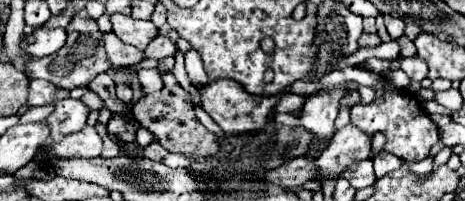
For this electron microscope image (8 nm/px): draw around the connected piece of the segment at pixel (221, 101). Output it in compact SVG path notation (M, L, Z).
M222 79L222 81L212 81L208 87L200 89L200 97L202 97L202 107L204 111L222 127L224 133L228 135L254 135L266 129L266 119L268 113L278 103L281 93L291 93L291 86L287 86L274 97L252 97L250 93L244 93L244 87L236 81L230 79Z

